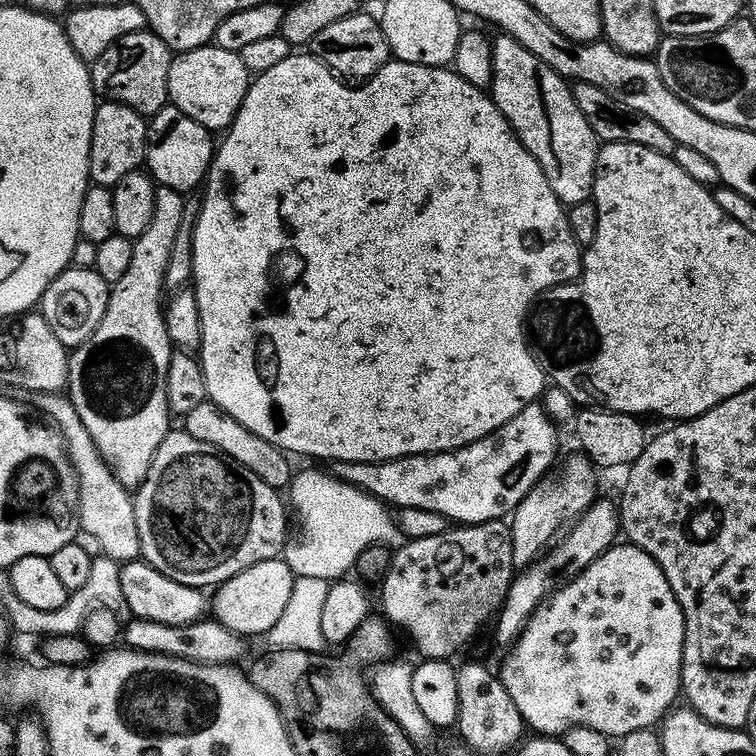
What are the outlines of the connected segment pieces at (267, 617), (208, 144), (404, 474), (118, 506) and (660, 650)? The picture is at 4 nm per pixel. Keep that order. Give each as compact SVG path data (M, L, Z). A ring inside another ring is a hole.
M284 558L258 562L238 574L234 574L215 589L214 616L230 630L239 632L245 638L271 633L279 620L285 619L286 602L290 599L290 590L294 590L296 576Z
M171 106L153 114L147 126L148 147L144 149L144 158L148 175L162 188L173 188L185 194L191 193L191 188L199 189L206 179L205 170L212 165L213 133Z
M540 402L526 405L510 422L498 426L498 430L461 448L378 462L334 460L330 471L345 484L379 497L396 510L434 510L434 514L442 514L460 526L504 520L527 492L549 475L548 467L556 460L556 447L560 444L556 424L542 405Z
M41 392L34 400L39 410L50 419L60 432L68 448L68 456L79 478L80 502L77 512L79 529L94 538L101 546L101 553L119 563L134 560L140 556L138 542L137 520L134 518L133 499L129 491L121 486L113 475L112 469L103 460L97 448L93 446L93 439L89 431L78 418L77 411L67 395L62 392Z
M617 542L607 548L598 558L594 558L594 562L590 562L590 566L586 566L586 570L582 570L571 580L563 581L555 592L534 609L532 617L524 623L524 629L520 631L520 635L505 651L509 652L505 654L500 668L498 667L498 675L502 686L506 686L506 694L510 694L510 698L514 698L514 706L518 706L518 714L522 714L525 725L533 733L560 738L572 728L593 728L609 738L619 738L634 730L659 725L669 709L677 703L682 692L680 667L682 666L683 645L684 611L678 606L678 598L674 594L670 582L666 582L666 574L662 574L658 562L654 562L654 558L650 558L650 554L646 554L635 544Z

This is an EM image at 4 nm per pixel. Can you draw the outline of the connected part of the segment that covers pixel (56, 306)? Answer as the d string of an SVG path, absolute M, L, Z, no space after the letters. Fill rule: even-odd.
M63 268L42 294L38 305L40 317L50 326L50 330L54 330L58 342L62 342L65 348L77 348L86 342L86 338L90 338L90 334L94 334L98 322L102 322L102 314L106 314L108 305L109 287L95 268Z

